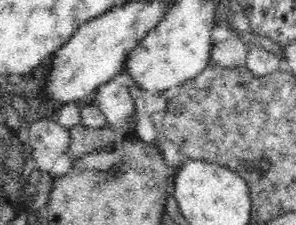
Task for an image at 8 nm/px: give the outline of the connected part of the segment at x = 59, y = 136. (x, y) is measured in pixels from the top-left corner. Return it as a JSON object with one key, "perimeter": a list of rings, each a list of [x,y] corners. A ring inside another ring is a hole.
{"perimeter":[[[42,118],[30,124],[29,145],[36,167],[50,172],[55,161],[65,154],[70,145],[70,128]]]}

